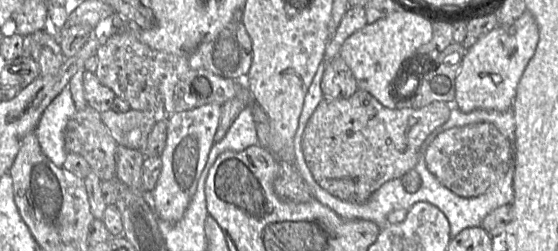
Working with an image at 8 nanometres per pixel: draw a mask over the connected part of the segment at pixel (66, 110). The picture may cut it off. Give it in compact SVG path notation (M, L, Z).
M67 86L48 105L35 128L42 152L60 168L63 167L68 154L65 149L64 131L76 111Z

